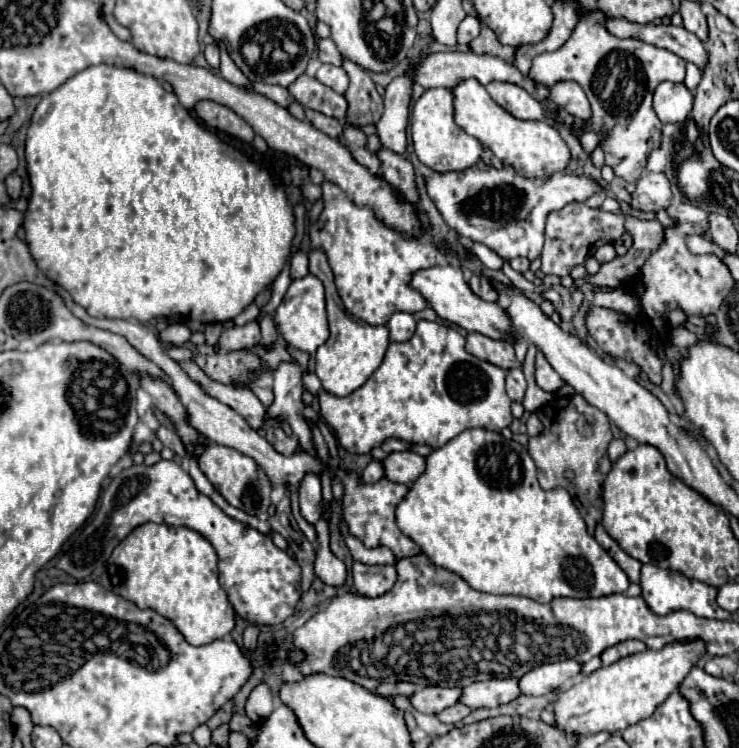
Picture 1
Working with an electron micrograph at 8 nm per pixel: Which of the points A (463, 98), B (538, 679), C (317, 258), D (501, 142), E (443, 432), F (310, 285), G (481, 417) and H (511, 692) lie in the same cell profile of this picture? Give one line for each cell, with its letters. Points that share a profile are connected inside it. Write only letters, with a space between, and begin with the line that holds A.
A D
B
C
E G
F
H

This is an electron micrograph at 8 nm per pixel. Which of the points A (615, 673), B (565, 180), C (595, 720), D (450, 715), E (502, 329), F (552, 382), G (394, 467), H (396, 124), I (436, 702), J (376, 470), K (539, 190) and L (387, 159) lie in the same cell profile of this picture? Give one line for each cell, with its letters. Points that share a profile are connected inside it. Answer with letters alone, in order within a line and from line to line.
A C
B K
D
E
F
G
H
I
J
L

